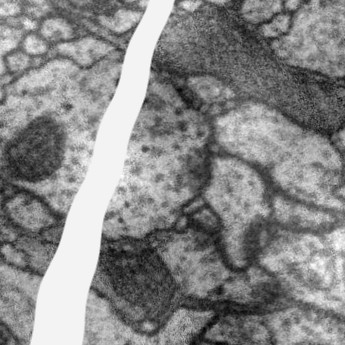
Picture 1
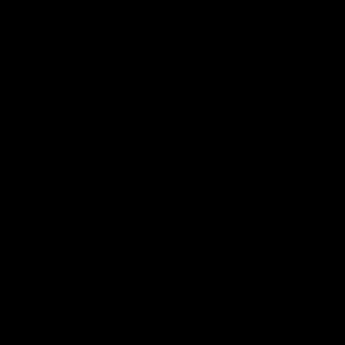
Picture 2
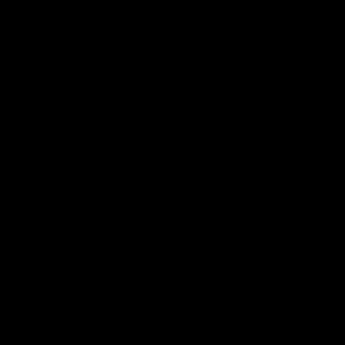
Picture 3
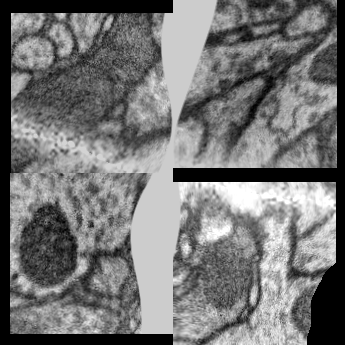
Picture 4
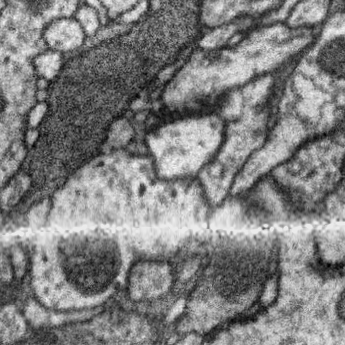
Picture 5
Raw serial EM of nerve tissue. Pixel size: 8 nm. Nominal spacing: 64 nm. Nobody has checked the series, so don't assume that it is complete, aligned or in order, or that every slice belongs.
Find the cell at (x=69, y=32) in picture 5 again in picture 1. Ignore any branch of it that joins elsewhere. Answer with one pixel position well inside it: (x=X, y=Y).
(x=257, y=5)

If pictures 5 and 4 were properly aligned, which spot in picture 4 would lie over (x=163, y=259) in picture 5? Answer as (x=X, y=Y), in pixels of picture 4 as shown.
(x=112, y=244)

